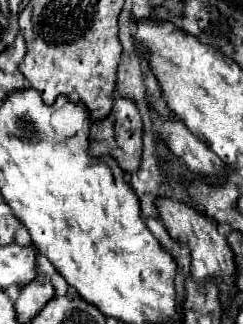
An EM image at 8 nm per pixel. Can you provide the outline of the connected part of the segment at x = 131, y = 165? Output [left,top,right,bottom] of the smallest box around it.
[90,96,144,172]

